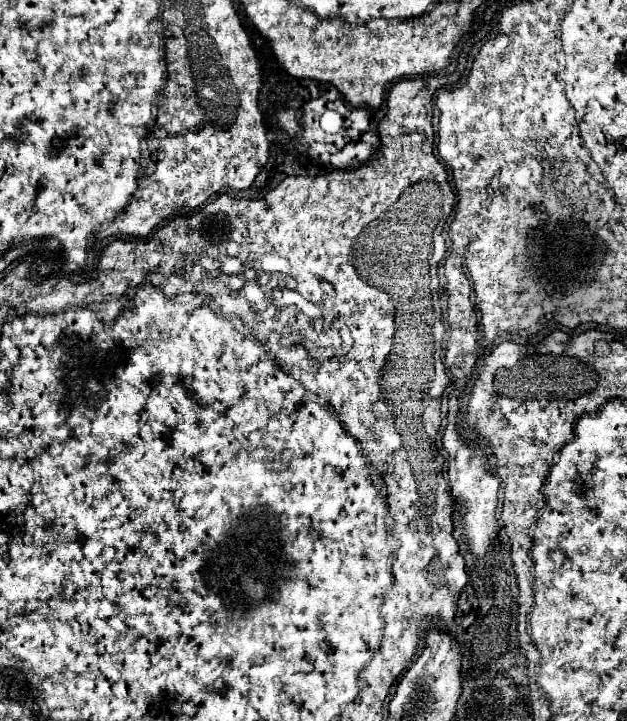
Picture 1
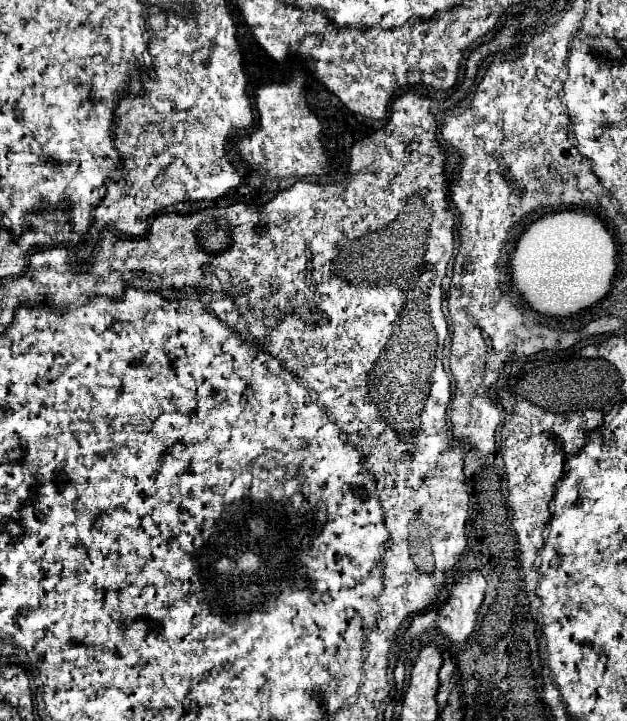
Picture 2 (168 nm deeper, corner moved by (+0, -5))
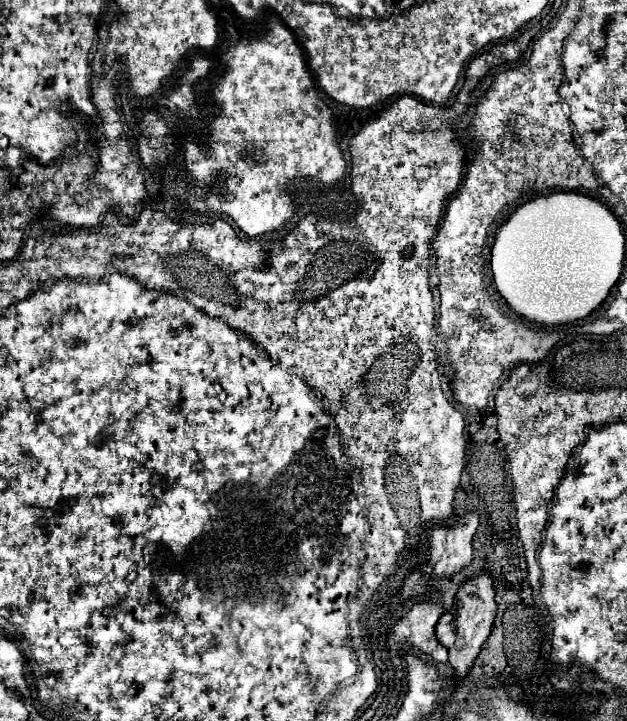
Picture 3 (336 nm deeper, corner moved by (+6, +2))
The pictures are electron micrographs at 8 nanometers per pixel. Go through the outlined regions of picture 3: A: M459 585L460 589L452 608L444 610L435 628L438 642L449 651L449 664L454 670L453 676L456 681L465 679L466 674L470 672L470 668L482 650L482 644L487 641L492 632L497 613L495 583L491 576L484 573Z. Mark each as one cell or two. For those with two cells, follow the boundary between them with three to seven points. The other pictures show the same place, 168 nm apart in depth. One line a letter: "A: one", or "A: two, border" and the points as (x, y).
A: one

